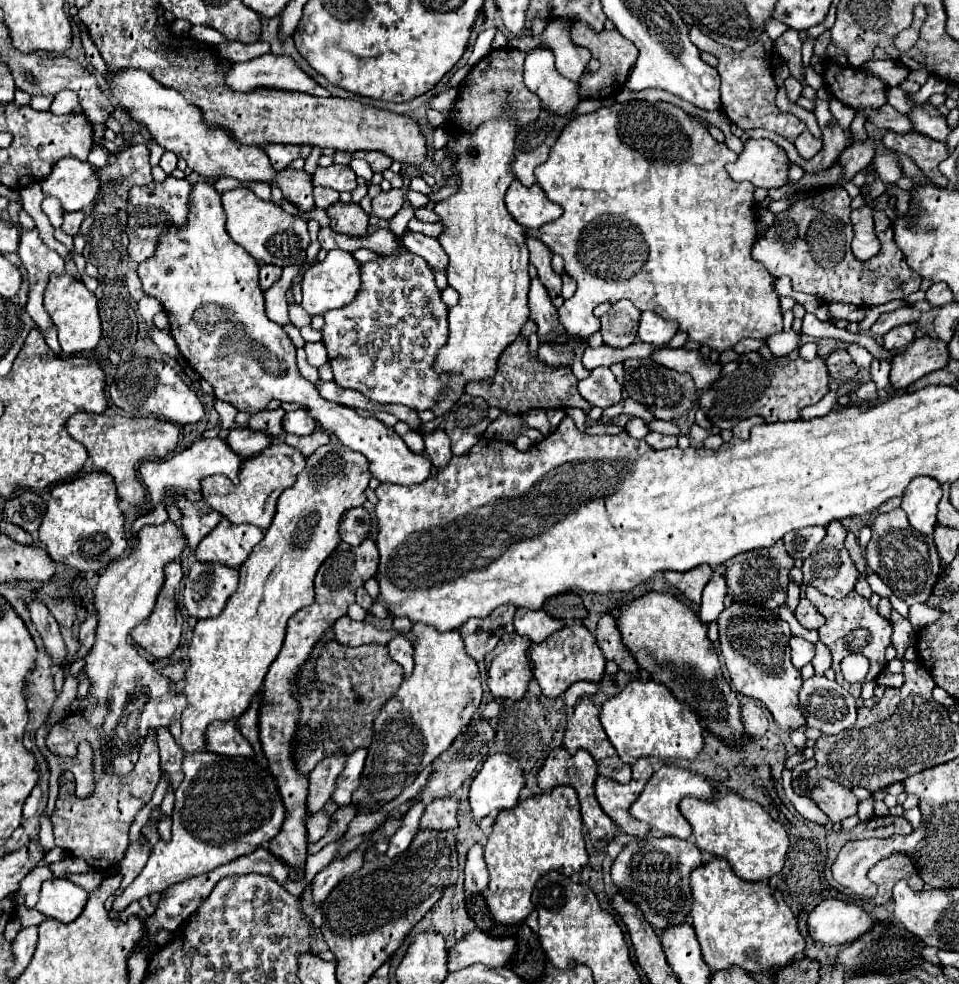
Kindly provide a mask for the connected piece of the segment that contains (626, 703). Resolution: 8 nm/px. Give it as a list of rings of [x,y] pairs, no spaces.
[[[633,679],[621,693],[607,699],[601,707],[601,725],[621,761],[629,765],[639,757],[695,759],[703,747],[703,729],[697,715],[663,683],[655,683],[653,679]]]

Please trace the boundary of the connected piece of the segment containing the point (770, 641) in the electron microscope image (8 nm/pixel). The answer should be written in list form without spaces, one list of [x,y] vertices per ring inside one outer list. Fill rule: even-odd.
[[[731,599],[721,611],[719,619],[719,643],[725,665],[729,669],[731,685],[737,693],[759,699],[771,711],[781,729],[791,731],[805,725],[805,717],[799,711],[797,693],[801,689],[801,673],[793,667],[789,657],[791,629],[787,621],[781,621],[765,607]]]

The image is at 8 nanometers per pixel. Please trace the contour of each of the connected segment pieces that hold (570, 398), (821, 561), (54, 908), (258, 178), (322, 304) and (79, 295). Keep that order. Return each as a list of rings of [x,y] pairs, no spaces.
[[[519,335],[499,357],[497,361],[497,373],[493,377],[487,377],[483,381],[471,381],[465,385],[465,393],[483,397],[491,407],[497,407],[505,413],[521,415],[527,409],[541,407],[541,409],[567,409],[567,407],[579,407],[585,413],[591,411],[591,403],[587,403],[579,391],[577,391],[577,379],[571,371],[571,367],[547,367],[533,359],[529,355],[529,341],[525,335]]]
[[[831,521],[827,525],[825,539],[815,547],[815,551],[803,563],[803,583],[813,585],[821,593],[825,593],[829,597],[835,597],[835,599],[843,599],[855,587],[855,581],[859,577],[859,571],[855,569],[855,563],[851,561],[847,549],[843,547],[843,539],[845,539],[845,529],[843,529],[841,521]]]
[[[49,879],[41,887],[41,895],[35,909],[51,919],[71,923],[81,915],[87,899],[89,893],[83,887],[67,879]]]
[[[121,69],[117,73],[109,71],[109,91],[111,97],[119,103],[119,107],[137,123],[143,123],[151,137],[165,147],[167,151],[173,151],[179,159],[187,161],[187,167],[207,181],[217,181],[221,177],[233,177],[241,183],[267,183],[283,189],[283,197],[291,201],[301,211],[313,211],[313,185],[311,175],[305,171],[275,171],[271,167],[271,161],[267,159],[267,153],[261,145],[242,145],[237,143],[227,131],[215,129],[209,123],[205,123],[203,113],[199,107],[185,101],[181,93],[175,89],[163,87],[159,81],[155,81],[149,73],[139,69]]]
[[[329,251],[325,261],[315,263],[301,281],[303,287],[303,309],[309,315],[323,315],[325,311],[345,307],[345,303],[351,303],[361,287],[361,265],[355,261],[355,257],[347,251]]]
[[[51,275],[43,297],[45,297],[45,309],[57,327],[63,355],[71,355],[77,351],[97,347],[97,343],[101,339],[99,307],[97,307],[95,295],[81,281],[73,279],[71,275]]]

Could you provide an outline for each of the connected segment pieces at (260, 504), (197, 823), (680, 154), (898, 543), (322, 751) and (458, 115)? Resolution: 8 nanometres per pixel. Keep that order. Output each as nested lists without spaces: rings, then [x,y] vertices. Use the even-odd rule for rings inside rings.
[[[273,443],[271,447],[263,449],[259,455],[247,457],[239,471],[239,485],[233,485],[223,475],[211,475],[201,479],[201,495],[207,505],[211,505],[215,511],[219,511],[223,517],[227,517],[231,523],[251,523],[261,527],[263,531],[271,525],[275,517],[275,507],[279,495],[291,487],[297,479],[297,475],[305,467],[305,457],[301,451],[295,451],[295,447],[287,443]]]
[[[211,751],[185,755],[183,759],[183,783],[175,791],[175,807],[171,813],[173,819],[173,835],[169,841],[159,839],[151,849],[151,857],[137,879],[115,899],[113,911],[121,915],[133,901],[141,901],[151,893],[163,893],[175,883],[181,883],[189,877],[203,875],[239,859],[241,855],[249,855],[259,849],[263,843],[269,843],[281,829],[285,821],[285,805],[279,795],[275,777],[267,767],[261,767],[255,759],[247,757],[227,757],[227,755],[211,755]]]
[[[629,101],[629,103],[615,103],[611,107],[601,107],[589,115],[579,115],[559,135],[557,143],[551,147],[549,159],[535,169],[537,183],[541,189],[547,193],[551,201],[563,207],[563,215],[547,223],[539,229],[537,239],[549,247],[551,253],[559,253],[565,261],[565,273],[577,281],[577,291],[571,299],[567,299],[561,309],[559,309],[559,323],[565,327],[569,335],[579,335],[579,337],[589,337],[591,333],[599,331],[599,319],[593,315],[595,305],[603,301],[617,303],[621,299],[633,301],[635,307],[641,311],[655,311],[667,321],[675,321],[679,325],[677,331],[683,331],[689,335],[689,341],[709,345],[713,351],[723,353],[727,349],[733,349],[735,343],[739,343],[745,337],[757,337],[757,339],[767,339],[783,329],[783,317],[779,309],[779,297],[773,291],[773,277],[769,275],[767,269],[759,261],[751,257],[751,247],[757,235],[757,219],[753,213],[755,201],[753,201],[753,191],[751,183],[735,183],[729,173],[725,171],[725,165],[729,161],[735,161],[737,153],[725,147],[725,143],[719,143],[717,139],[711,137],[707,127],[703,127],[693,115],[683,111],[677,105],[657,101]]]
[[[893,509],[889,513],[879,513],[871,525],[873,537],[865,549],[865,559],[871,571],[875,571],[885,585],[889,585],[897,597],[907,605],[923,603],[929,599],[935,583],[941,577],[941,559],[933,537],[927,537],[915,529],[909,529],[909,521],[903,509]]]
[[[325,641],[315,667],[317,667],[317,673],[315,673],[317,683],[311,685],[301,679],[301,687],[305,687],[307,695],[301,697],[301,721],[299,721],[297,741],[295,741],[295,761],[303,775],[309,775],[311,769],[323,757],[329,757],[339,749],[343,749],[345,753],[353,753],[359,747],[369,747],[371,735],[373,735],[371,723],[375,721],[375,715],[379,715],[381,703],[391,699],[391,695],[395,695],[395,691],[399,689],[399,683],[403,681],[403,669],[399,667],[399,663],[395,663],[389,657],[389,651],[385,645],[377,645],[377,643],[347,647],[337,641]]]
[[[497,49],[491,51],[487,57],[483,57],[471,73],[465,77],[463,85],[459,87],[459,99],[451,111],[451,117],[447,121],[449,133],[463,133],[463,131],[475,131],[477,125],[481,125],[487,119],[493,119],[501,113],[501,103],[509,101],[517,109],[517,119],[521,125],[529,125],[535,121],[541,112],[540,99],[535,93],[531,93],[523,83],[523,59],[525,53],[517,49]]]

